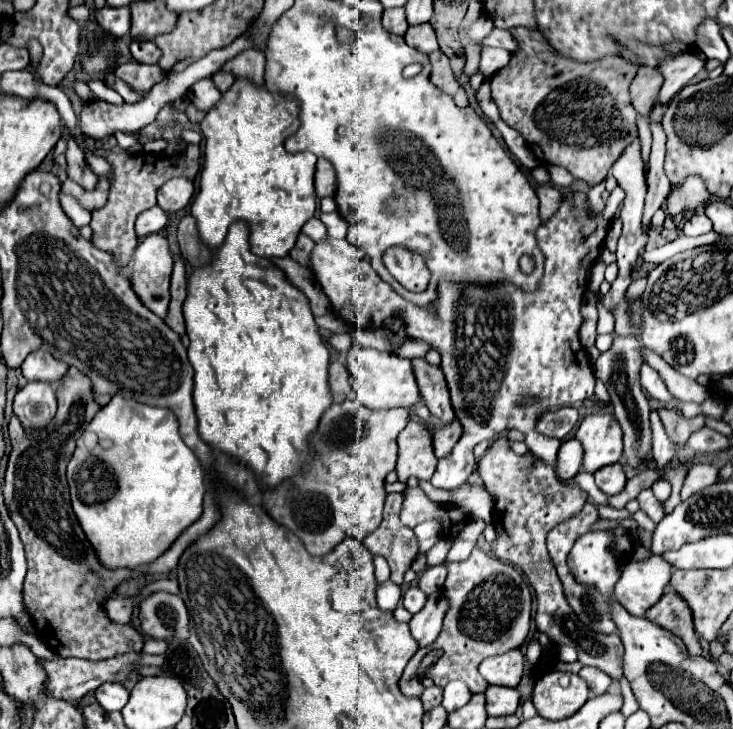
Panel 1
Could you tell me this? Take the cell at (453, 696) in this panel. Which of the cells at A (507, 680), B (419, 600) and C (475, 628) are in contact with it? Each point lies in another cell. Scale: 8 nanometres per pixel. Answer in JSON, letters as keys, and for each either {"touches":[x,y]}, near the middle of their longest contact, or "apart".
{"A":"apart","B":"apart","C":{"touches":[460,681]}}

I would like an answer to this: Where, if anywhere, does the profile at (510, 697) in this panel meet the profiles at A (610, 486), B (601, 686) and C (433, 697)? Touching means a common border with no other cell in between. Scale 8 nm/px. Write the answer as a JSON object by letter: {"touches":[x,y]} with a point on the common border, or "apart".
{"A":"apart","B":"apart","C":"apart"}

